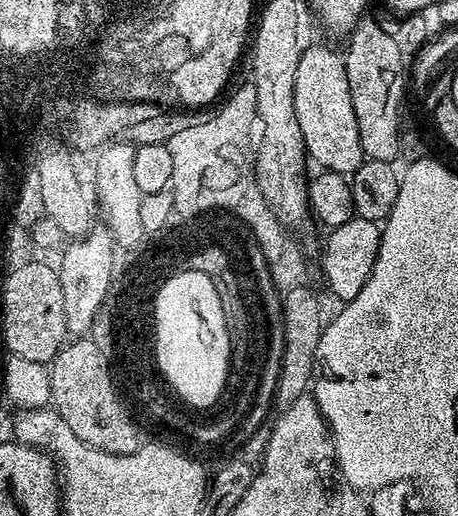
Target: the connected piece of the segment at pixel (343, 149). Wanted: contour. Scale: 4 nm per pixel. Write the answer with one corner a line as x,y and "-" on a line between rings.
322,44
303,47
300,66
296,66
296,90
294,91
296,122
300,122
300,134
304,138
307,157
327,172
353,174
363,164
360,146
360,126
356,126
356,110
352,110
352,94
348,90
346,62
341,51
333,52

